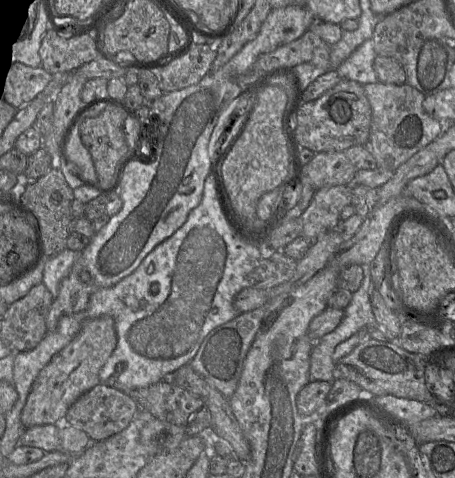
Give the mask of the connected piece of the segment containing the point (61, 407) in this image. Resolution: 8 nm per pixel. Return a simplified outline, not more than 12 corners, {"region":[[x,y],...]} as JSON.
{"region":[[114,319],[87,320],[40,371],[25,429],[58,424],[99,384],[117,345]]}

